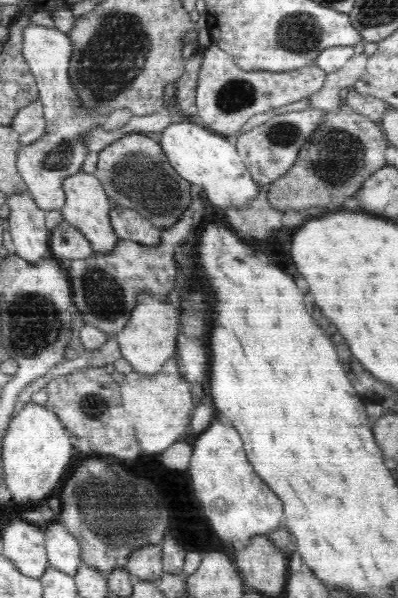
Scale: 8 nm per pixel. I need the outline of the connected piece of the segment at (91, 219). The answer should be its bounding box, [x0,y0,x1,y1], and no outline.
[61,170,119,254]

